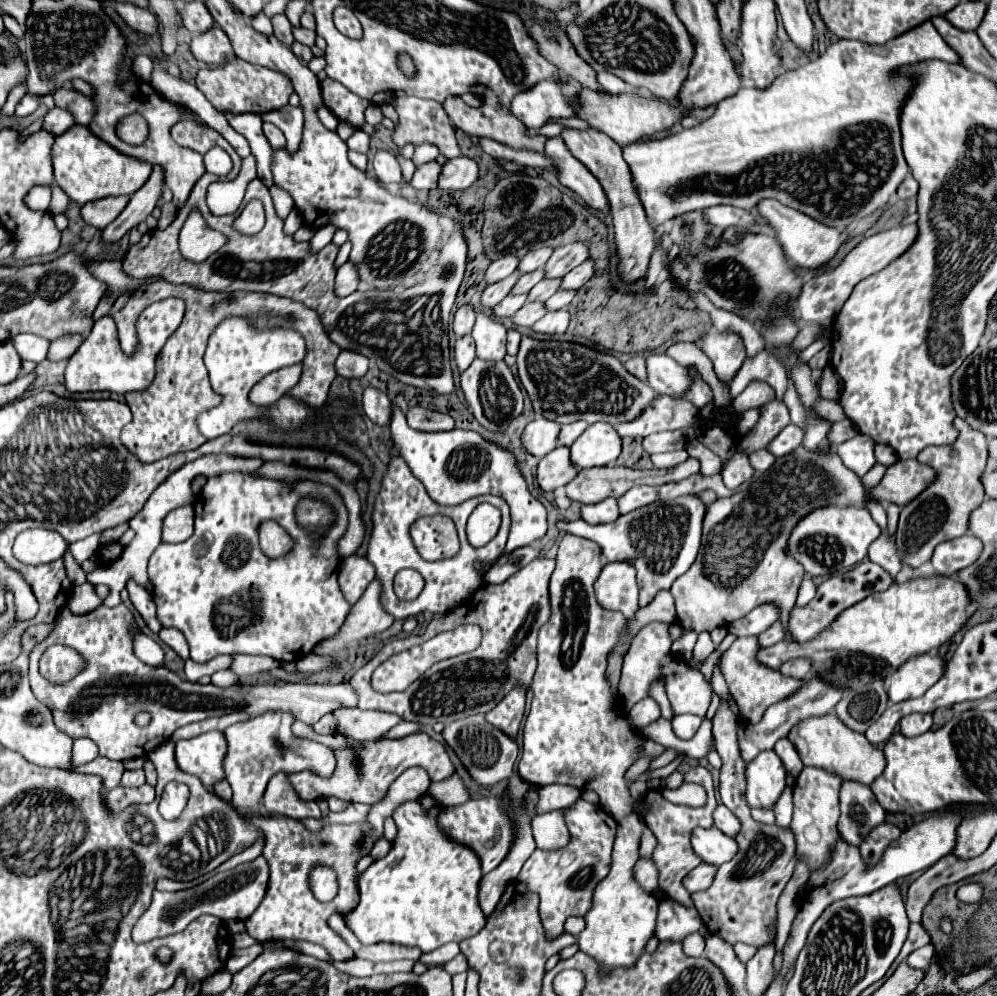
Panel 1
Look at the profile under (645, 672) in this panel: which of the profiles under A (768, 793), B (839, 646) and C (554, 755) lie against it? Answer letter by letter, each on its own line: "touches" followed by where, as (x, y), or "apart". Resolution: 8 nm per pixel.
A: apart
B: apart
C: touches (626, 720)

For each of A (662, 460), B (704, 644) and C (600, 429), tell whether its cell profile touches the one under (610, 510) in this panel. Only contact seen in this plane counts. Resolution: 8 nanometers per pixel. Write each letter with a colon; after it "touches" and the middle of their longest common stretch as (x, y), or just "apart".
A: apart
B: apart
C: apart

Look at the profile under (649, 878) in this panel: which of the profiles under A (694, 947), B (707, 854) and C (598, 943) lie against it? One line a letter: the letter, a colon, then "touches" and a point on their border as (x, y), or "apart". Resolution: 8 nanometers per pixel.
A: apart
B: apart
C: touches (637, 880)

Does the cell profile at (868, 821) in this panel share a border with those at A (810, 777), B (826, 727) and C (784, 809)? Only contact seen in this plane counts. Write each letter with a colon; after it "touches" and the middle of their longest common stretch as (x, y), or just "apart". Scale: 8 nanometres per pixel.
A: touches (839, 809)
B: touches (857, 780)
C: apart

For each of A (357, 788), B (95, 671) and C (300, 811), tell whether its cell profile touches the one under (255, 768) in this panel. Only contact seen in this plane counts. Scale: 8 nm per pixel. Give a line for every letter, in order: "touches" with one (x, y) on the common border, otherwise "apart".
A: touches (320, 775)
B: touches (274, 711)
C: touches (267, 784)

